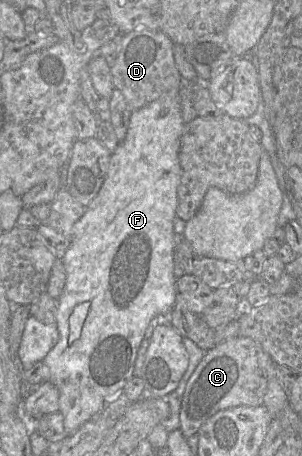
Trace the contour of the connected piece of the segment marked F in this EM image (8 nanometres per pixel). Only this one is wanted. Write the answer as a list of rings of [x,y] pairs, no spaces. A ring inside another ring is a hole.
[[[165,95],[132,111],[126,136],[111,153],[100,190],[73,225],[69,247],[61,259],[66,281],[56,311],[55,324],[60,338],[42,361],[46,380],[59,391],[59,412],[63,415],[67,436],[98,416],[105,402],[122,392],[133,377],[146,328],[154,318],[168,316],[175,305],[173,218],[181,177],[179,150],[184,124],[179,95]],[[85,302],[89,303],[89,309],[80,338],[69,344],[69,316],[76,305]]]

